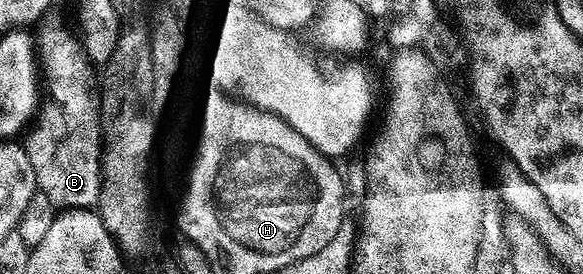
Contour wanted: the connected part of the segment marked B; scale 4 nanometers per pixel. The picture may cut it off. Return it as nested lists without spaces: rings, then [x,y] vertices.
[[[47,29],[43,34],[38,34],[37,51],[41,56],[41,65],[45,70],[45,77],[50,80],[51,95],[56,103],[50,105],[41,121],[39,131],[33,132],[25,148],[29,161],[34,167],[36,188],[48,196],[56,209],[86,210],[98,206],[104,191],[103,162],[104,138],[101,124],[101,111],[97,97],[91,93],[93,75],[92,62],[82,50],[80,42],[73,40],[61,29]]]

